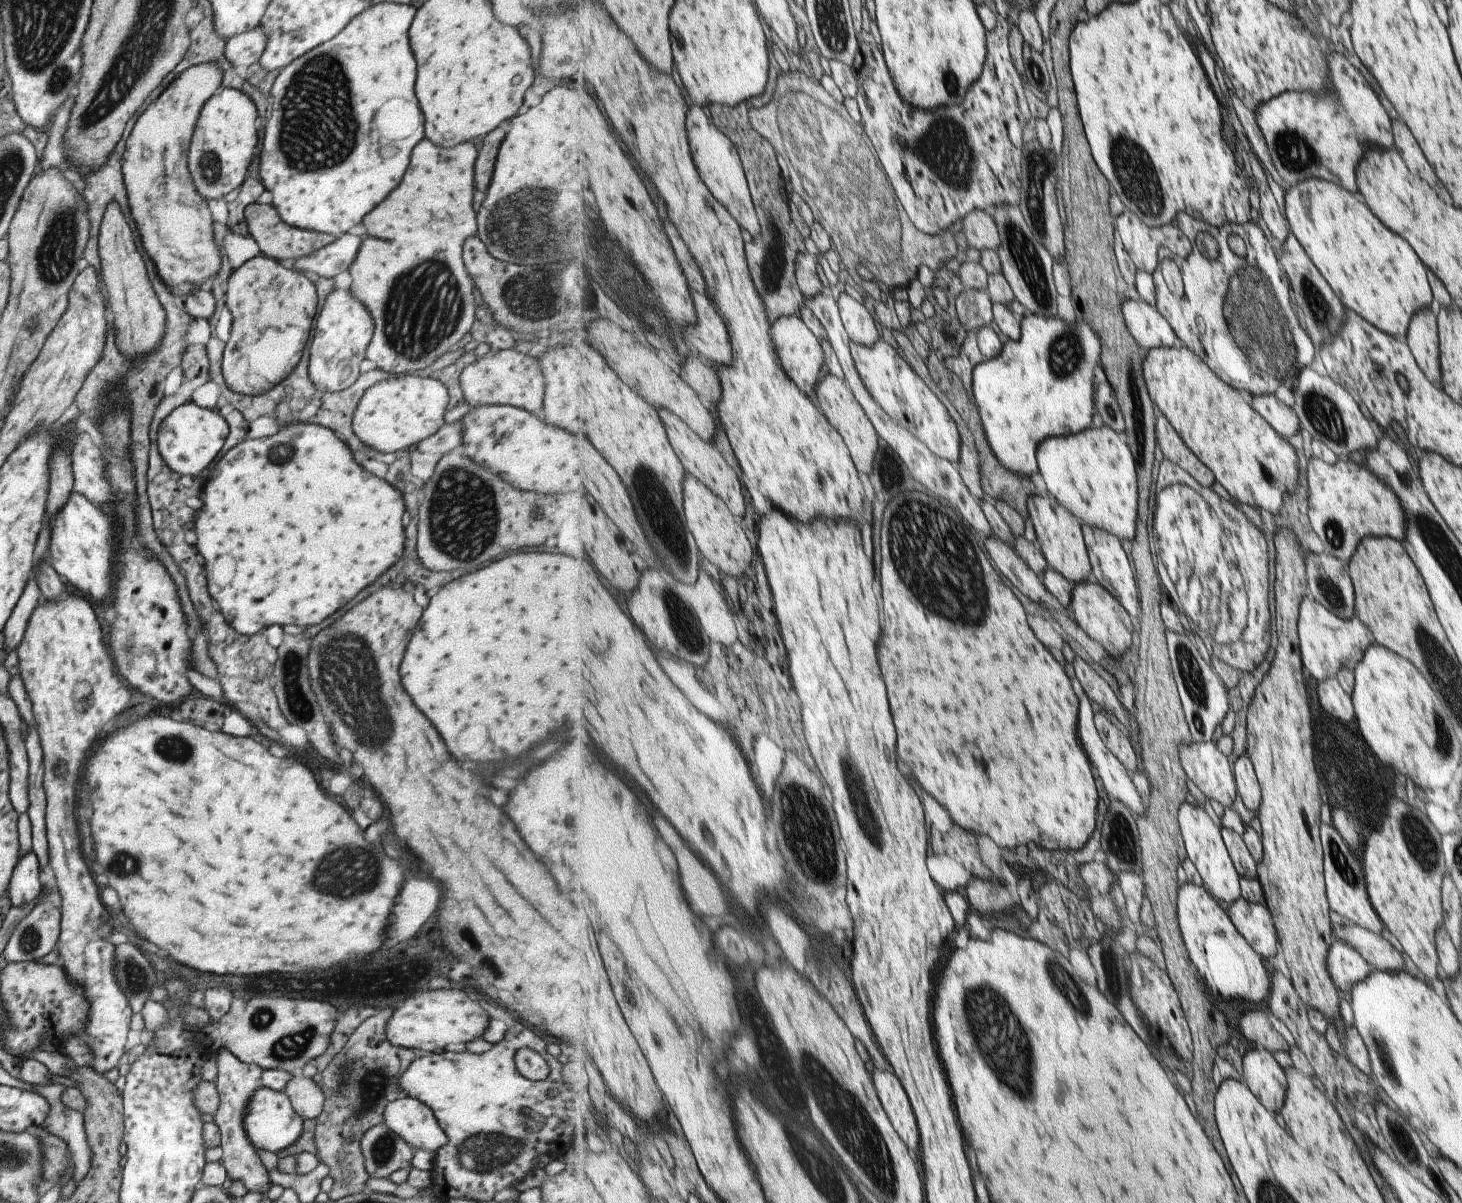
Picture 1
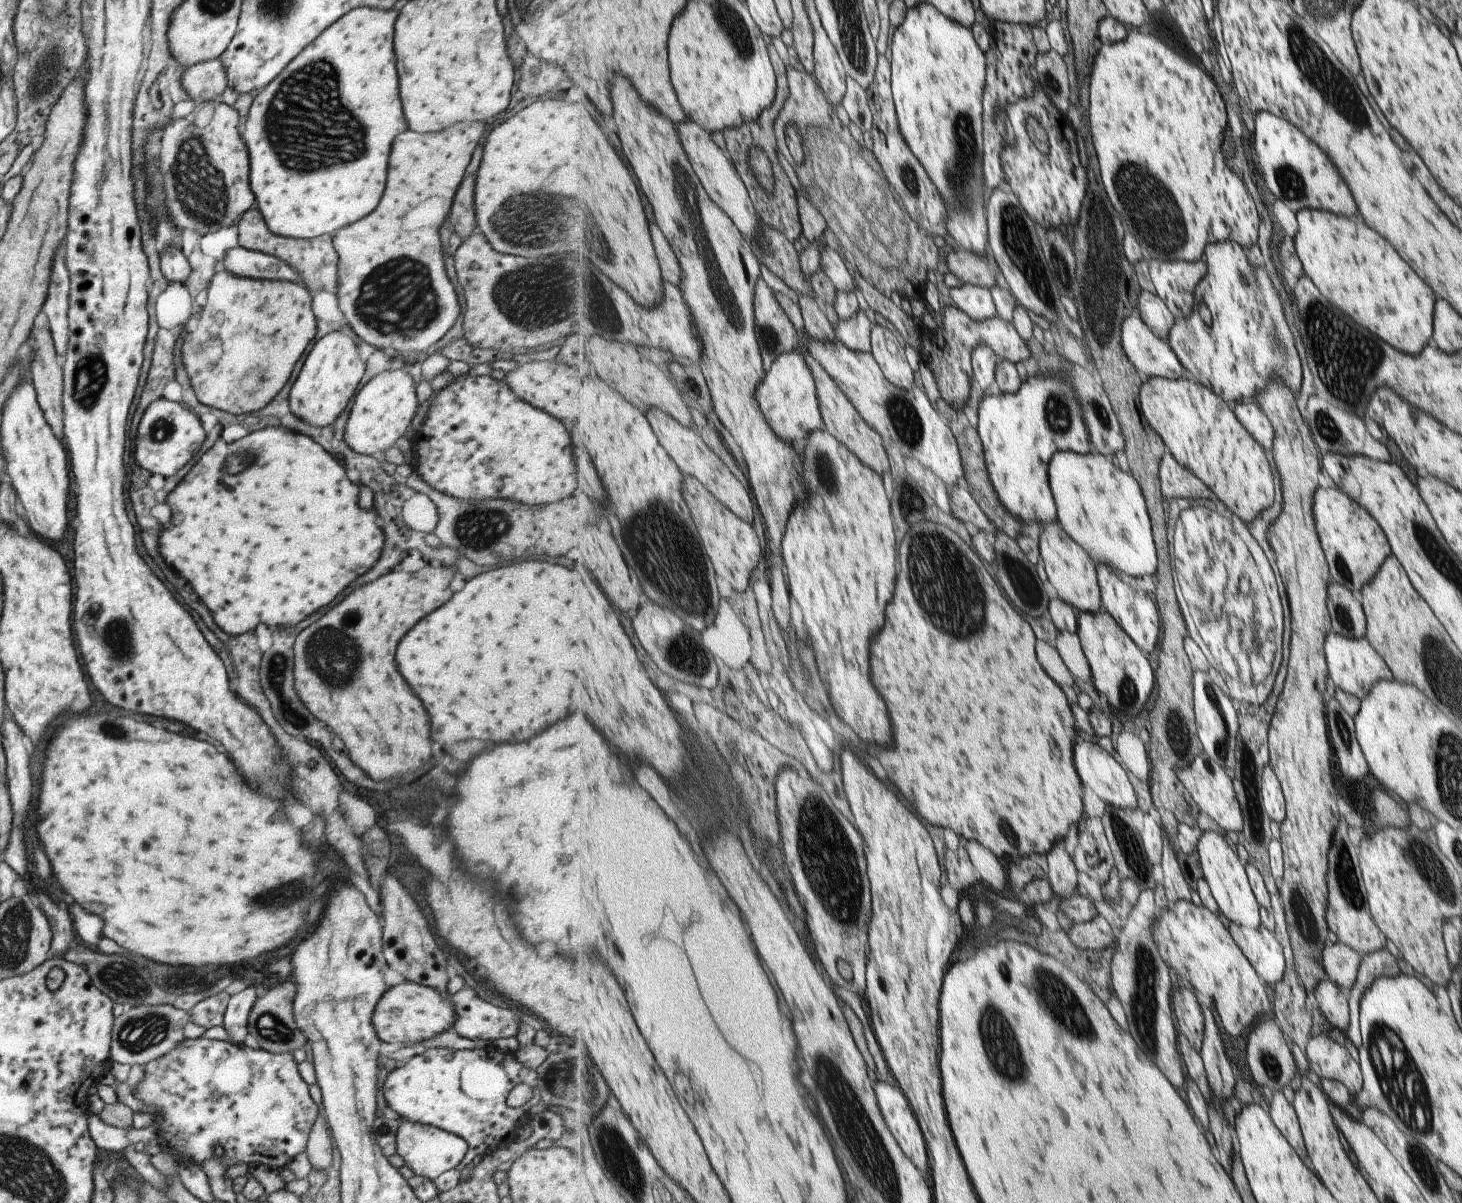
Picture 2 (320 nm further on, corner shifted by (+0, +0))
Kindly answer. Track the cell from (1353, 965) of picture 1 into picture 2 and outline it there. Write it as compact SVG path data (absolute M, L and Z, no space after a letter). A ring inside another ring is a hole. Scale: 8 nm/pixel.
M1326 977L1315 986L1315 1000L1319 1012L1327 1019L1336 1030L1345 1030L1347 1028L1348 1004L1345 990L1335 986Z

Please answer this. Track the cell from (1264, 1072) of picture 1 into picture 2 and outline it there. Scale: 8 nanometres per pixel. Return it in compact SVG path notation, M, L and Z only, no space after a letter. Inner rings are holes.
M1281 1090L1271 1091L1271 1098L1267 1103L1271 1121L1277 1126L1279 1133L1286 1138L1297 1157L1305 1164L1309 1164L1295 1112L1283 1098Z

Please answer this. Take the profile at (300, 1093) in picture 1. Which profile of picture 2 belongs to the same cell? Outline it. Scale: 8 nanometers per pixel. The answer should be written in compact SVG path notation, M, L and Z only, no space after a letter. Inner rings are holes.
M321 1104L317 1105L317 1118L309 1130L308 1140L304 1153L315 1170L326 1170L332 1162L333 1142L327 1134L325 1113Z

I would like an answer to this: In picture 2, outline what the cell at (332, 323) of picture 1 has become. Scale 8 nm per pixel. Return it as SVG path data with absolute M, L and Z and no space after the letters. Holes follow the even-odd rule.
M346 329L327 332L309 350L288 395L288 408L298 420L313 424L316 428L329 426L352 401L363 382L364 361L355 350L356 341L352 340Z

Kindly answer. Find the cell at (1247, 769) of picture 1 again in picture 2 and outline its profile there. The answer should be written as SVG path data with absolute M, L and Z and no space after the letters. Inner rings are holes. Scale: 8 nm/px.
M1265 766L1261 772L1261 785L1259 785L1257 794L1259 794L1259 804L1261 804L1263 813L1265 814L1265 810L1267 810L1271 821L1275 820L1277 824L1283 822L1285 802L1283 802L1279 782L1269 766Z

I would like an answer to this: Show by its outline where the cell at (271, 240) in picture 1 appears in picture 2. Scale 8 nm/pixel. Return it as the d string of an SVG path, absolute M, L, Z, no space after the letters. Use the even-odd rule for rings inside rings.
M255 206L249 207L243 214L240 214L235 224L239 247L281 259L299 274L301 284L305 284L309 292L325 290L325 292L335 293L337 255L332 245L331 235L319 235L314 239L293 239L276 235L266 227L261 213Z

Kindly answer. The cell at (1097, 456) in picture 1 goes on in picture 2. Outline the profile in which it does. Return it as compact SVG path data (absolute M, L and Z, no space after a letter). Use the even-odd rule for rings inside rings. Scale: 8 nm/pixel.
M1096 450L1089 454L1060 451L1055 452L1050 463L1050 484L1058 506L1058 521L1066 532L1087 550L1096 566L1109 564L1112 568L1119 568L1119 571L1137 578L1147 574L1151 574L1153 578L1157 574L1159 562L1150 510L1137 478L1121 472L1111 458Z

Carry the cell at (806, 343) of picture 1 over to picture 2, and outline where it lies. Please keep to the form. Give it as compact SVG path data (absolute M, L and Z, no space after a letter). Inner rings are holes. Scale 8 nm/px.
M801 349L785 352L783 356L779 354L773 360L771 370L766 372L766 379L758 388L758 400L775 432L783 436L783 440L787 440L789 444L793 444L795 440L809 438L808 435L816 431L826 430L819 405L818 384Z

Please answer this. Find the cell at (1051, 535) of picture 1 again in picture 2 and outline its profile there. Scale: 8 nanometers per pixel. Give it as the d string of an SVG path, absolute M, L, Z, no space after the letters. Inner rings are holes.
M1058 521L1057 523L1039 522L1040 554L1044 569L1058 597L1067 604L1075 606L1078 612L1100 612L1102 610L1102 593L1098 582L1098 568L1087 550Z

